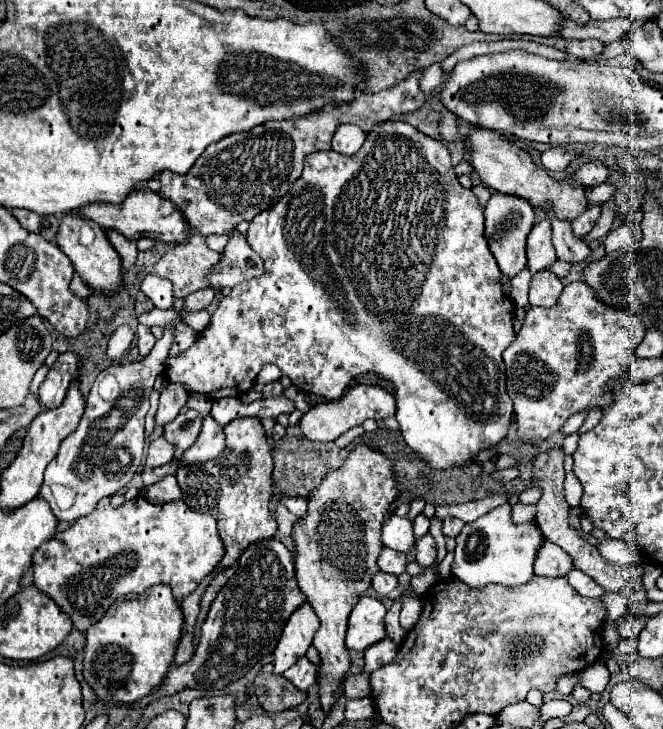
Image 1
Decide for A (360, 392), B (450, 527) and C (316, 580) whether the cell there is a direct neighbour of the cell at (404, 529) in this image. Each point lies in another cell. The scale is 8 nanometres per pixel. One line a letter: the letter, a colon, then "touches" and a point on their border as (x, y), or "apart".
A: apart
B: apart
C: touches (381, 528)

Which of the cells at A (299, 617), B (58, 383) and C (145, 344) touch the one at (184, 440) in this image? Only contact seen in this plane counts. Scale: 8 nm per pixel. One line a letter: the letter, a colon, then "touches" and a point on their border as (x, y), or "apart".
A: apart
B: apart
C: apart

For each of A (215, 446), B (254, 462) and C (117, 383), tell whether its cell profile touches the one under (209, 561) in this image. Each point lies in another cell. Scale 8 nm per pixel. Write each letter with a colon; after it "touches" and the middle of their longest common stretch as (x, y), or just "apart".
A: apart
B: touches (216, 522)
C: touches (92, 511)

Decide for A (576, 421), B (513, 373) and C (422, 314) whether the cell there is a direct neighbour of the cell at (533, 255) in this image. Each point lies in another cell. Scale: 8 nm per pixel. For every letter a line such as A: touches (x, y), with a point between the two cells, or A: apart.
A: apart
B: apart
C: apart

